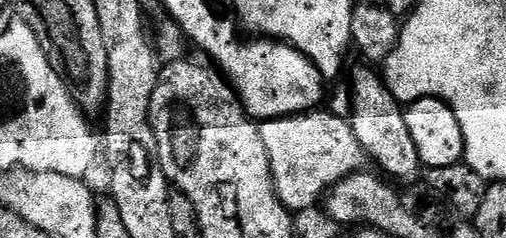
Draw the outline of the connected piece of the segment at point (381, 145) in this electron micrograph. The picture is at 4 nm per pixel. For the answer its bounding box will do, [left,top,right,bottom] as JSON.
[351,65,423,182]

